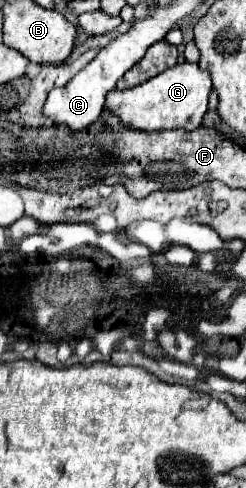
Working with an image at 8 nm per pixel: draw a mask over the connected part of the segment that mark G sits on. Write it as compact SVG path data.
M177 63L175 67L159 73L157 77L125 89L125 91L111 91L105 101L105 109L119 115L123 125L131 125L139 131L165 131L165 129L185 129L195 131L201 127L203 115L207 113L209 93L211 93L211 75L209 71L201 69L199 63Z

